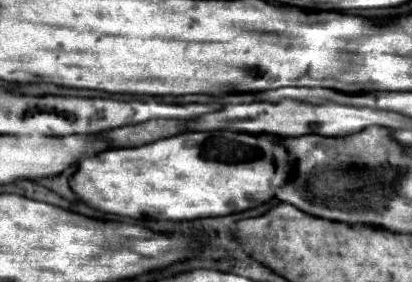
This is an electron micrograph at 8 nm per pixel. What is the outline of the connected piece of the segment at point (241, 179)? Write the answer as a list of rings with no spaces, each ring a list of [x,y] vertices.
[[[213,131],[181,133],[141,147],[107,149],[83,159],[79,169],[71,175],[69,187],[91,209],[131,219],[155,217],[157,221],[181,221],[231,215],[269,201],[275,195],[275,189],[281,187],[289,177],[291,165],[287,155],[277,145],[277,139],[279,137],[271,135]]]

